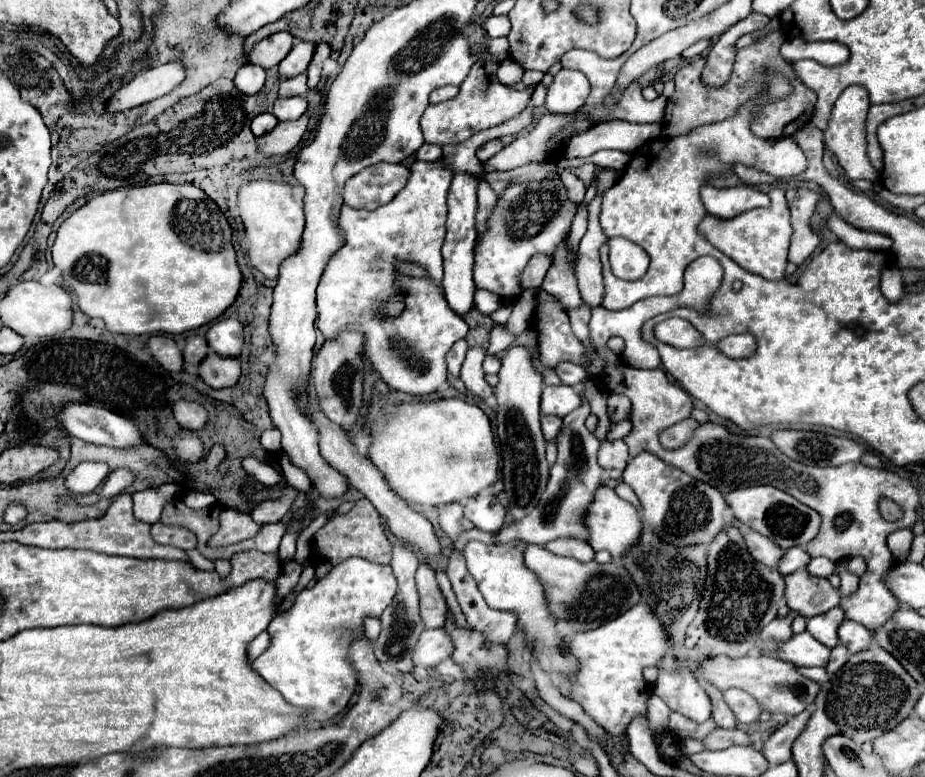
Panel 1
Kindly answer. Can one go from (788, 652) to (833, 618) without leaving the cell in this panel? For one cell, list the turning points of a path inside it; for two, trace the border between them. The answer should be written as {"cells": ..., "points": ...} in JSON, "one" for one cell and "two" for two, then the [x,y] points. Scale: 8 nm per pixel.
{"cells":"two","points":[[807,630],[811,635],[813,635],[815,639],[817,639],[817,641],[820,641],[821,643],[823,643],[823,645],[829,646],[831,649]]}

